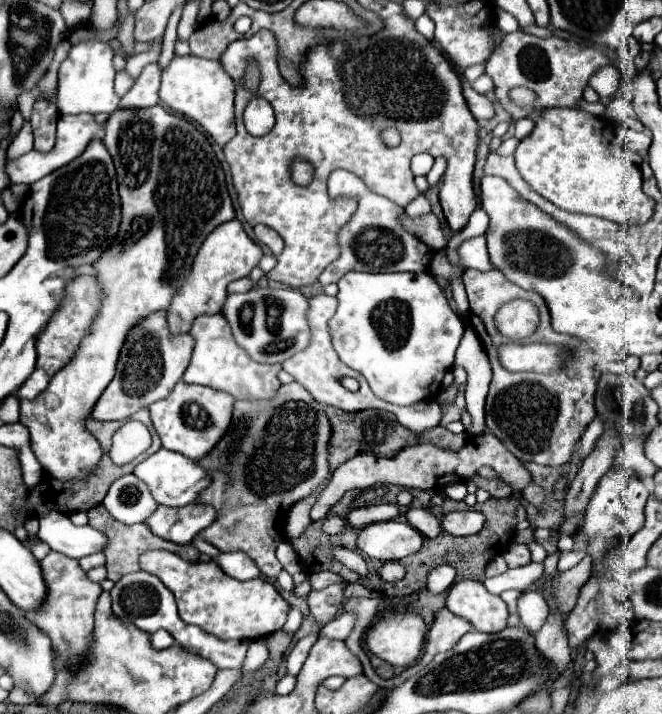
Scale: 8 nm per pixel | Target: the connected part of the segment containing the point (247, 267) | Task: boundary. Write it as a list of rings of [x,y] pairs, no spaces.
[[[237,218],[215,228],[199,248],[199,254],[195,256],[195,262],[191,266],[191,274],[185,278],[183,286],[179,286],[179,292],[175,292],[175,298],[167,308],[171,334],[187,334],[191,330],[191,322],[201,314],[217,314],[225,302],[227,284],[237,278],[249,276],[249,272],[259,264],[261,256],[263,250],[245,234]]]

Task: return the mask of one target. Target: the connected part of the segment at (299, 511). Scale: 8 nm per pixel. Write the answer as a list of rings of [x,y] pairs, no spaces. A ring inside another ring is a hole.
[[[317,492],[309,494],[307,498],[303,498],[303,500],[299,500],[291,506],[291,510],[287,514],[287,524],[285,524],[285,534],[287,536],[299,536],[311,524],[309,512],[311,512],[311,506],[315,504],[317,496],[319,496]]]

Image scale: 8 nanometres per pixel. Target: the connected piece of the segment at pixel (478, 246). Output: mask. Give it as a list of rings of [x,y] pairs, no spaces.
[[[475,236],[465,240],[459,246],[459,260],[463,268],[473,268],[475,270],[493,270],[487,254],[487,240],[485,236]]]

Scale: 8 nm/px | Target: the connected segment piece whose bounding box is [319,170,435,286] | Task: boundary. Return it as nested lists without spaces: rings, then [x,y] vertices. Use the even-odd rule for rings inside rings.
[[[333,171],[328,178],[328,191],[333,198],[344,195],[358,199],[357,212],[351,216],[351,220],[339,230],[337,242],[341,248],[341,254],[335,262],[331,262],[323,274],[319,276],[319,282],[323,286],[331,282],[339,282],[339,278],[351,270],[359,272],[423,272],[427,270],[435,250],[419,242],[413,234],[407,234],[403,230],[399,218],[403,216],[403,208],[395,206],[395,202],[377,196],[365,188],[365,184],[359,178],[348,171]]]

